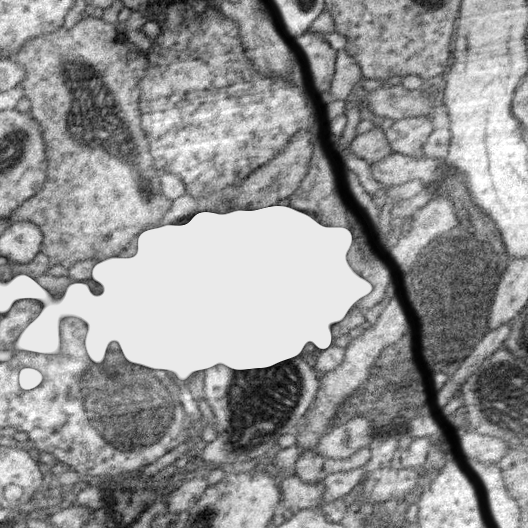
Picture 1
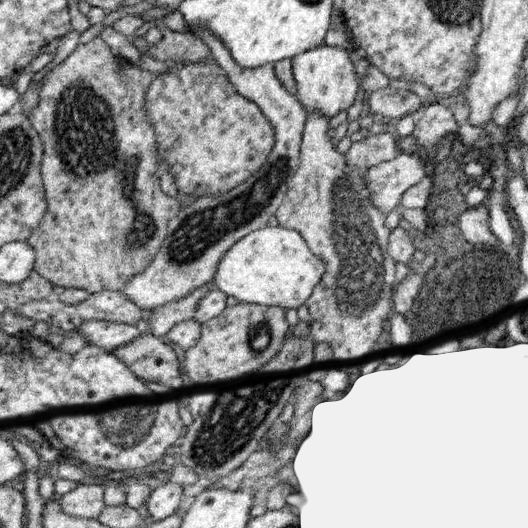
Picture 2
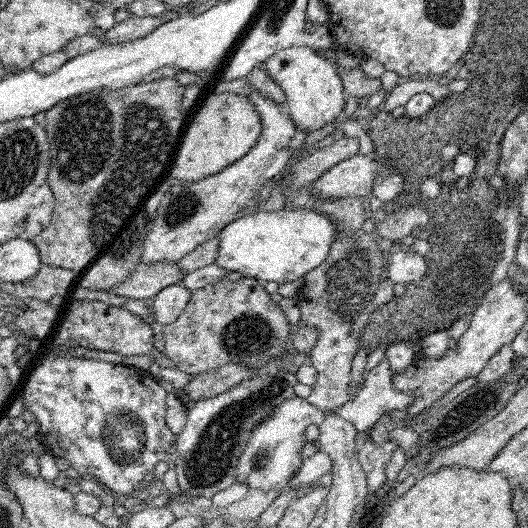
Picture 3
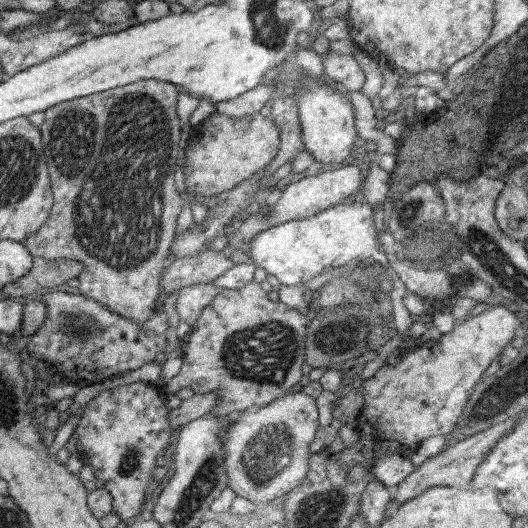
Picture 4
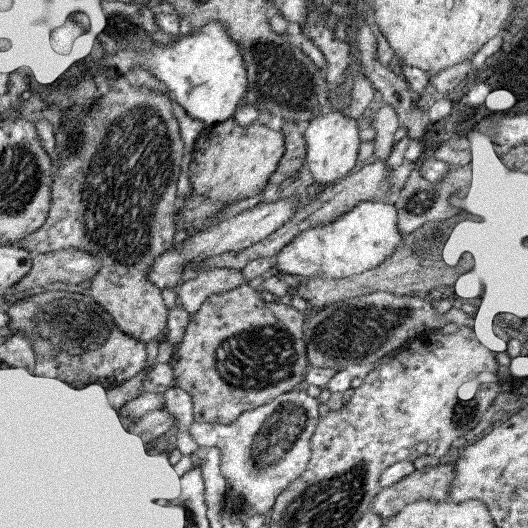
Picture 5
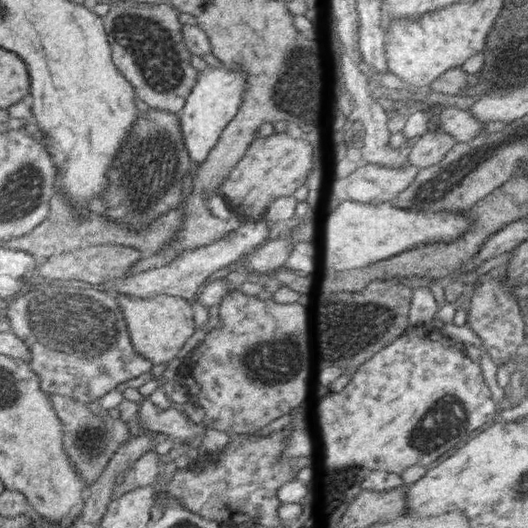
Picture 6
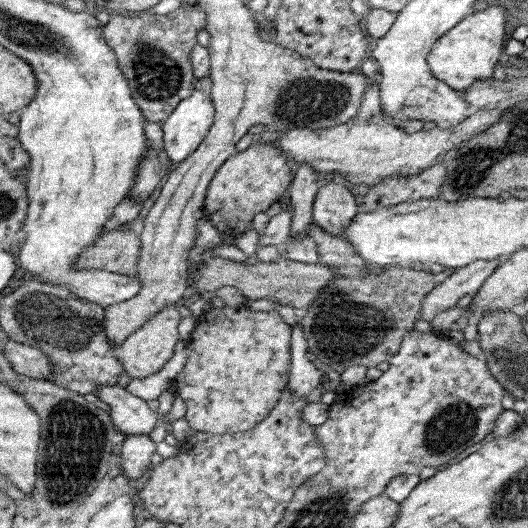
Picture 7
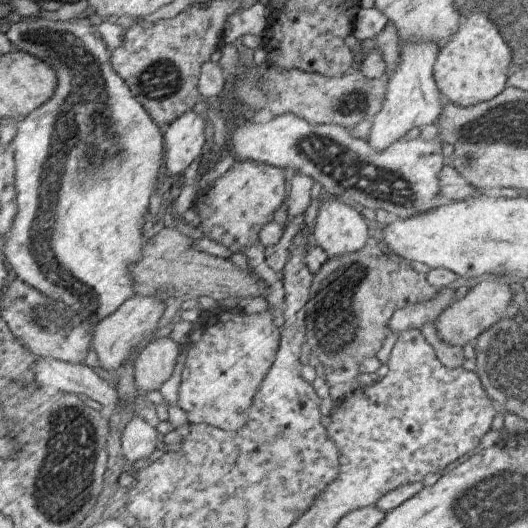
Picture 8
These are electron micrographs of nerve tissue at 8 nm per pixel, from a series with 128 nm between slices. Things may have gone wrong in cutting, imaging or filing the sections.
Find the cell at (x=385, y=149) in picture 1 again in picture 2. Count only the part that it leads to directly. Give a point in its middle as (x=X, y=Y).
(x=382, y=147)

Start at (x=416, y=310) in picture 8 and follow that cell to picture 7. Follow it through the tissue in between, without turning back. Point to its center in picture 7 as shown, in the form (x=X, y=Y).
(x=468, y=280)

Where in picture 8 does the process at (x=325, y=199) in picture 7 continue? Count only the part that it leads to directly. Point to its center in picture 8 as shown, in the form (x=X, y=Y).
(x=338, y=230)

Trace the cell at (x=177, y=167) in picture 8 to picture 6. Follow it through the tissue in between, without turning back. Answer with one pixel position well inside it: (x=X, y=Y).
(x=212, y=105)

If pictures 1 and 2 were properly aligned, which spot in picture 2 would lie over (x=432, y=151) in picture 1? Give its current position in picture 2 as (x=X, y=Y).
(x=449, y=152)

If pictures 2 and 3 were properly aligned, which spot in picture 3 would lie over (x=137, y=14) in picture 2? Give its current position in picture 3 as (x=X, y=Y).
(x=150, y=17)

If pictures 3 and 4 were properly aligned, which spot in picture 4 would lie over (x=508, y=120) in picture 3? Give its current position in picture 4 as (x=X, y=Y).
(x=518, y=125)

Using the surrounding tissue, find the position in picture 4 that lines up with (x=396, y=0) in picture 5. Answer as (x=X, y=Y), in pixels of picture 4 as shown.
(x=396, y=0)

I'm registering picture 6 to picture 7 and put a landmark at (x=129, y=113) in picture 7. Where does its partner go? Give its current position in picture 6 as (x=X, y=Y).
(x=140, y=113)

